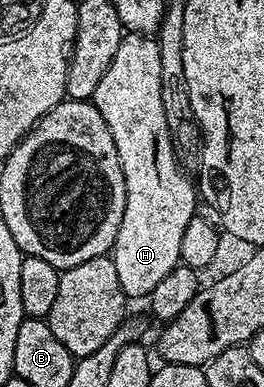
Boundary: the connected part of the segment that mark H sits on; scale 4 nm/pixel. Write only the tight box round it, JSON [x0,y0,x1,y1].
[90,33,198,299]

